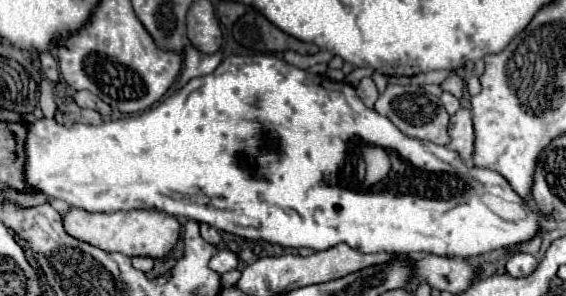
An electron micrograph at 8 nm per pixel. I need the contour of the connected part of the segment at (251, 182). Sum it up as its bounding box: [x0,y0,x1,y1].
[25,55,545,257]

